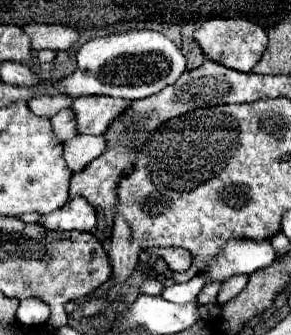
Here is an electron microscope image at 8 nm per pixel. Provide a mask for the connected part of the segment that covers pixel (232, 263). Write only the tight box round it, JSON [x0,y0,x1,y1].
[207,241,275,281]

